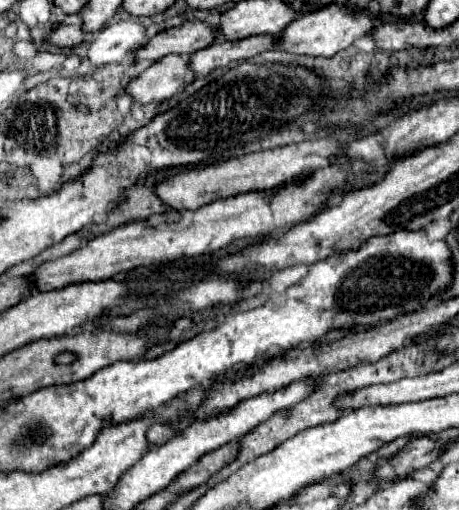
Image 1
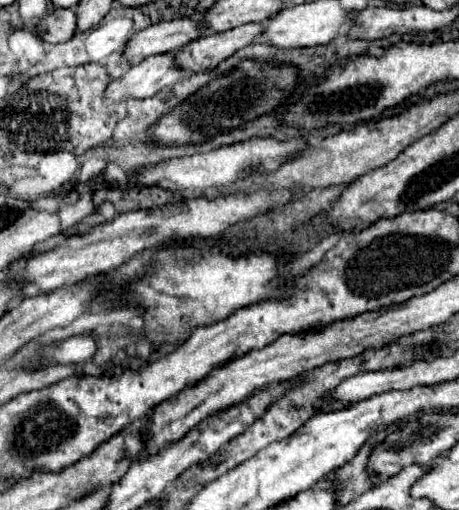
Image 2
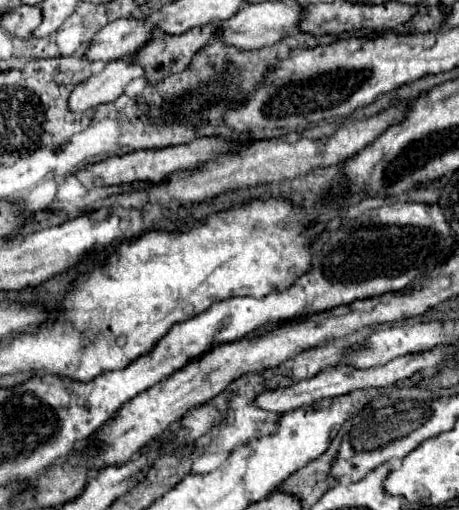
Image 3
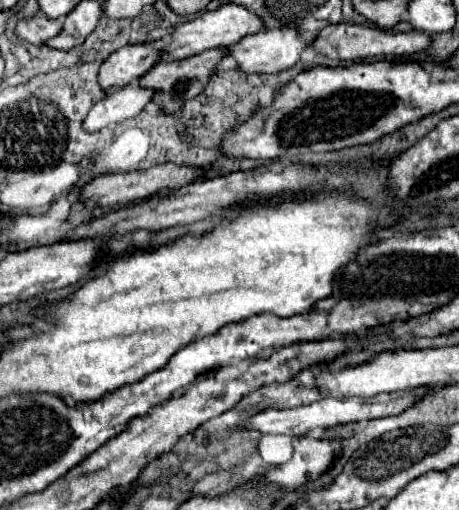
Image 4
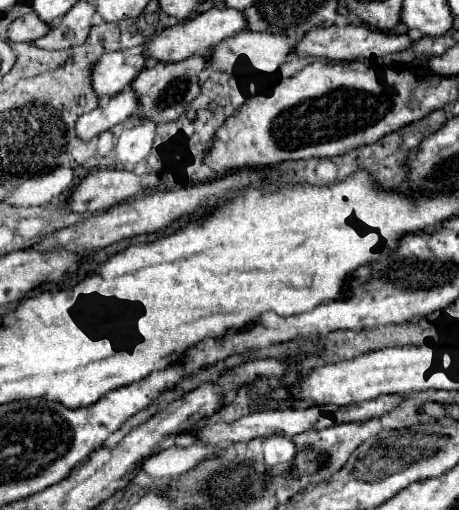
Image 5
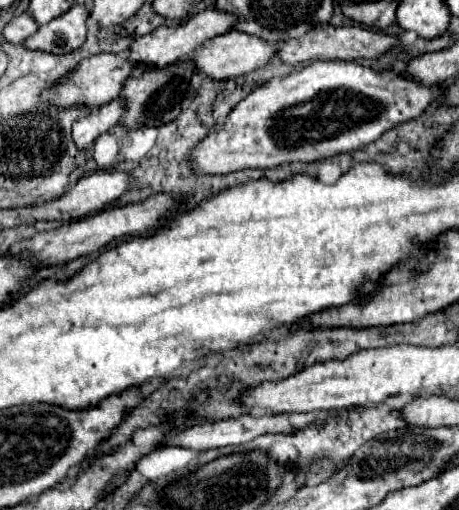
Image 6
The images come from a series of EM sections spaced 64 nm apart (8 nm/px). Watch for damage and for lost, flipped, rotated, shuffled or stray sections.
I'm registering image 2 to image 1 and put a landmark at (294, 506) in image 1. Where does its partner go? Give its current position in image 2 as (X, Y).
(310, 491)

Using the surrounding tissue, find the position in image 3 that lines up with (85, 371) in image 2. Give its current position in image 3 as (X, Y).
(61, 367)

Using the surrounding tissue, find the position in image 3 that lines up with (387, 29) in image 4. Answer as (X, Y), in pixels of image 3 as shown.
(360, 4)

